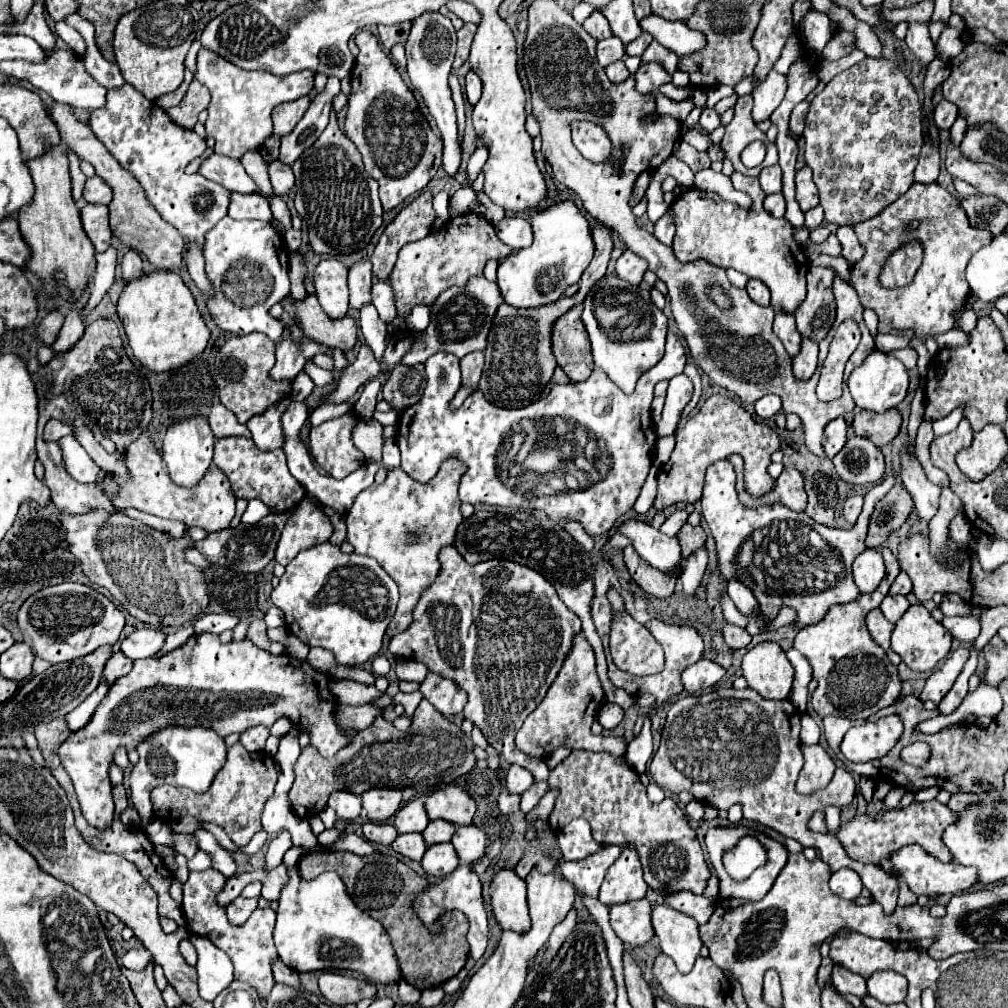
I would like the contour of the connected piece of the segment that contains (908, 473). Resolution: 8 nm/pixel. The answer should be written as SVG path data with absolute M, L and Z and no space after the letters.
M908 452L902 454L900 478L904 482L904 488L910 492L914 500L914 510L918 512L918 516L930 520L938 512L940 488L934 486L930 480L926 480L920 462L916 458L910 458Z

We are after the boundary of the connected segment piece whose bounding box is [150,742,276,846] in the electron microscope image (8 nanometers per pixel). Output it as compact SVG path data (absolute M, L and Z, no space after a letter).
M240 742L228 748L228 758L222 770L216 774L212 786L204 794L196 794L186 788L158 786L152 790L150 800L154 806L154 816L164 822L174 822L182 816L194 816L204 822L218 824L236 846L246 846L250 838L262 830L262 810L266 800L272 796L276 784L276 768L266 752L248 752Z

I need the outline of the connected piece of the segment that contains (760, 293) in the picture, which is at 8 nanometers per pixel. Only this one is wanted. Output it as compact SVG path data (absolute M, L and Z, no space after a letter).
M748 280L746 290L750 294L750 298L760 304L760 306L768 306L770 304L770 290L766 288L766 284L762 284L760 280Z

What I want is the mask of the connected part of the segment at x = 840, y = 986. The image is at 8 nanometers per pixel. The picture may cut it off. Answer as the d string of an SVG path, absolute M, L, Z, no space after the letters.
M834 966L832 972L832 984L836 986L838 992L848 992L848 994L856 994L856 996L864 996L866 994L866 980L854 972L848 972L842 966Z

